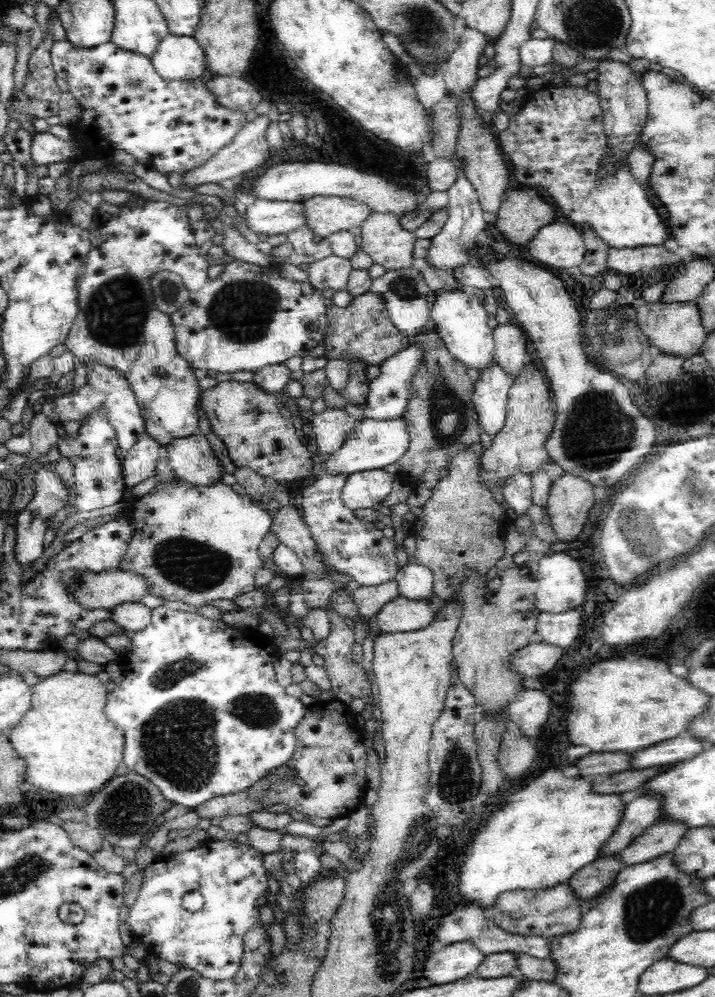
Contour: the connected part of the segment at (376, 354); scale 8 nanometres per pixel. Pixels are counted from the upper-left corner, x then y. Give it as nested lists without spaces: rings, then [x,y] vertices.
[[[364,292],[355,296],[347,307],[335,305],[332,299],[325,302],[328,328],[324,338],[324,357],[328,360],[359,357],[368,365],[380,366],[387,358],[409,346],[409,339],[392,324],[384,301],[377,294]]]

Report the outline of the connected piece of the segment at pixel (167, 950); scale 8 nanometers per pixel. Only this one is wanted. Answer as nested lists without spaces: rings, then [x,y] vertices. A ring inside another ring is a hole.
[[[208,838],[204,843],[191,850],[168,856],[156,856],[154,862],[143,872],[144,878],[142,879],[137,898],[133,901],[132,906],[129,907],[127,923],[130,925],[131,932],[133,935],[140,937],[142,942],[151,949],[154,955],[176,966],[192,968],[200,976],[212,981],[222,981],[232,978],[241,966],[241,956],[244,954],[245,931],[260,919],[260,908],[266,906],[266,903],[268,903],[270,893],[268,892],[268,876],[266,875],[266,867],[264,867],[264,856],[264,853],[259,852],[249,845],[238,845],[236,841],[227,838],[222,840]],[[188,892],[200,892],[204,897],[204,904],[200,911],[191,912],[182,907],[182,897],[184,894],[188,894]]]

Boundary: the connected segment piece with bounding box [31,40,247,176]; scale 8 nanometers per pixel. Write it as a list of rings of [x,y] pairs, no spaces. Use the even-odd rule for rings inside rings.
[[[55,41],[50,54],[56,74],[68,83],[67,91],[79,102],[83,117],[73,127],[70,126],[74,139],[59,139],[50,133],[36,132],[31,144],[31,157],[38,166],[48,166],[54,162],[83,161],[84,158],[76,156],[77,147],[74,142],[78,141],[86,150],[91,150],[97,140],[102,140],[116,150],[125,150],[132,154],[138,163],[158,168],[162,174],[178,172],[186,176],[188,172],[202,168],[219,150],[226,148],[238,131],[247,124],[243,113],[229,110],[218,102],[216,95],[206,88],[204,80],[164,79],[155,71],[148,56],[116,47],[112,42],[86,50],[77,49],[68,41]],[[83,126],[95,128],[94,132],[83,132]]]

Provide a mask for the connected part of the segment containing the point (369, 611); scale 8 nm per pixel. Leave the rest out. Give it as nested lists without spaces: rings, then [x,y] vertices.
[[[395,578],[378,586],[360,586],[354,591],[353,598],[359,607],[358,613],[360,613],[360,618],[356,620],[353,627],[356,642],[354,642],[354,646],[350,648],[350,654],[348,654],[348,659],[350,659],[352,663],[361,662],[363,654],[361,644],[368,634],[365,624],[368,623],[368,620],[376,615],[377,611],[380,611],[386,603],[393,602],[399,594],[399,586]]]

